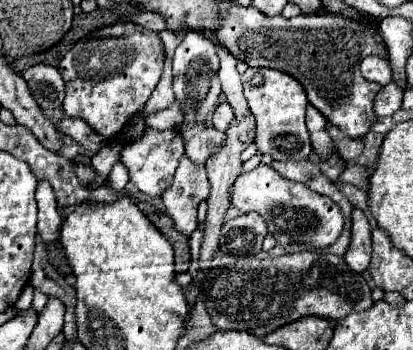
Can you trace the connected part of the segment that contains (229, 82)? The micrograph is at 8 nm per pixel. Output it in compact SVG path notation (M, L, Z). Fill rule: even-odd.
M217 45L217 53L221 59L221 69L219 69L219 81L221 81L221 89L223 95L227 99L227 103L233 107L235 115L249 111L249 105L243 97L243 87L241 87L241 75L235 69L237 59L231 57L221 45Z

